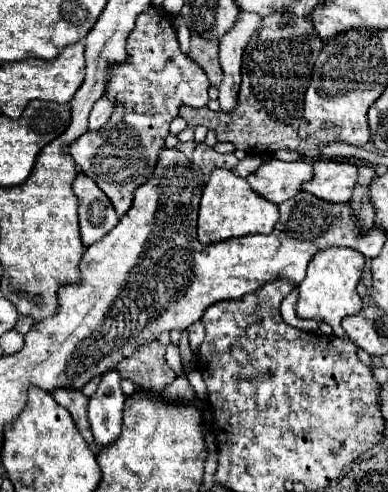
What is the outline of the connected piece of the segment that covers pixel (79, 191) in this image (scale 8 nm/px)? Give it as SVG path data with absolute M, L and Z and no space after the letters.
M78 173L74 181L74 193L80 201L78 217L82 243L92 245L94 241L100 241L112 227L116 227L118 215L106 193L88 175Z

